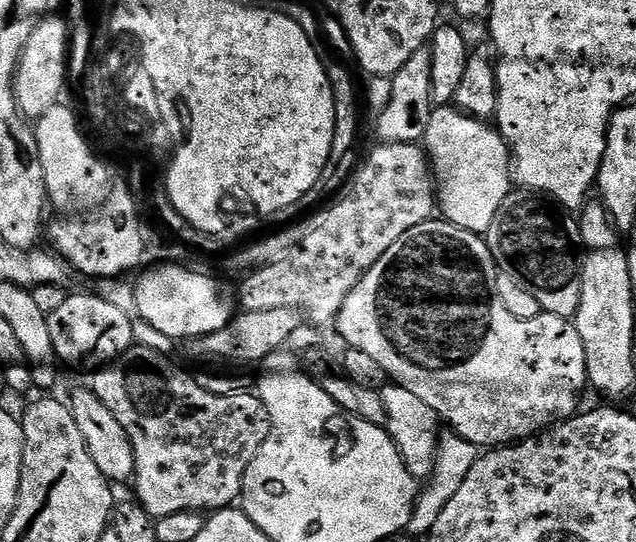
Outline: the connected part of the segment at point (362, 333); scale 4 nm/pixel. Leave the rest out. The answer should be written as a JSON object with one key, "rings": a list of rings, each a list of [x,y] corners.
{"rings":[[[446,220],[422,222],[417,224],[417,228],[409,228],[409,232],[405,232],[405,236],[401,236],[401,240],[397,240],[393,248],[389,248],[385,256],[381,256],[381,260],[377,260],[377,264],[373,264],[373,268],[369,268],[369,272],[363,274],[363,279],[353,288],[353,292],[349,292],[337,319],[339,334],[347,341],[346,345],[350,349],[360,350],[366,352],[368,356],[373,356],[373,360],[377,360],[377,364],[381,364],[383,371],[398,385],[409,388],[413,396],[425,400],[425,404],[429,404],[429,408],[433,408],[452,431],[478,448],[510,446],[547,429],[548,426],[564,418],[572,417],[580,409],[579,393],[582,392],[583,386],[585,390],[588,385],[585,348],[581,344],[581,336],[577,332],[574,321],[542,312],[533,320],[517,320],[517,316],[511,315],[509,308],[501,304],[495,287],[496,277],[497,267],[487,247],[486,237],[475,234],[472,230],[455,226]]]}

